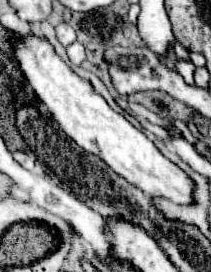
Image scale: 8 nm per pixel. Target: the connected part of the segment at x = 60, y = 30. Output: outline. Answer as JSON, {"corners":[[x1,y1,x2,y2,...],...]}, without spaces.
{"corners":[[59,23,57,25,57,39,63,47,69,47,71,43,75,43,75,31,71,29,71,25,67,23]]}

